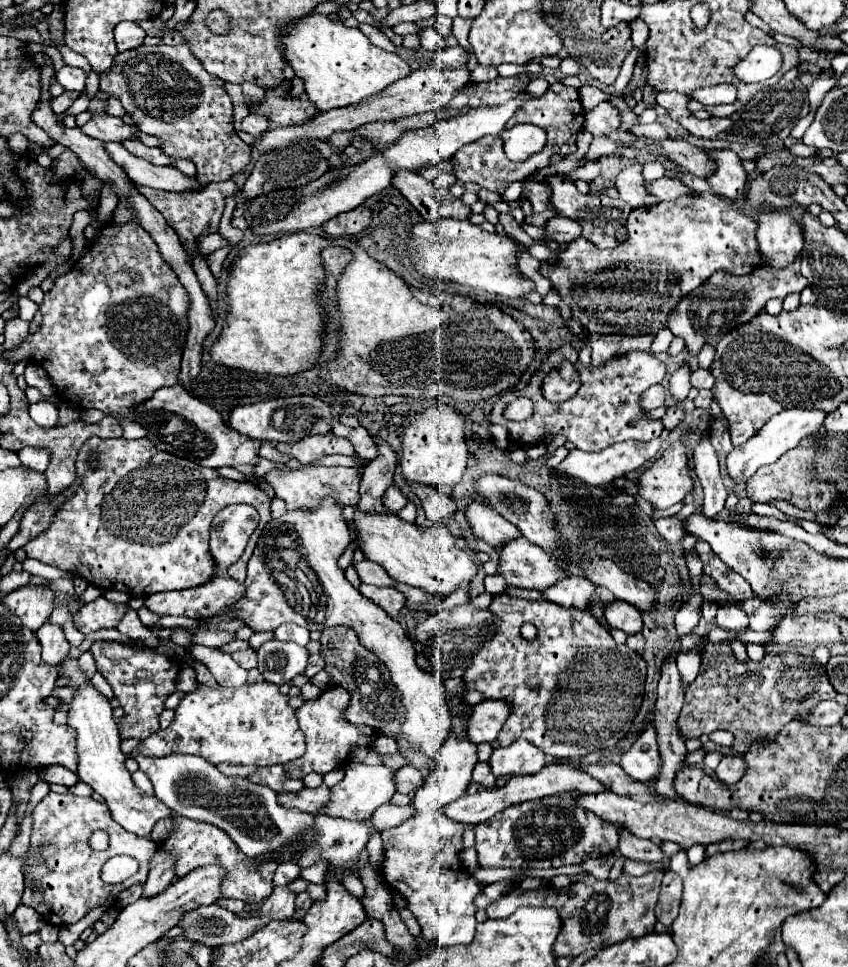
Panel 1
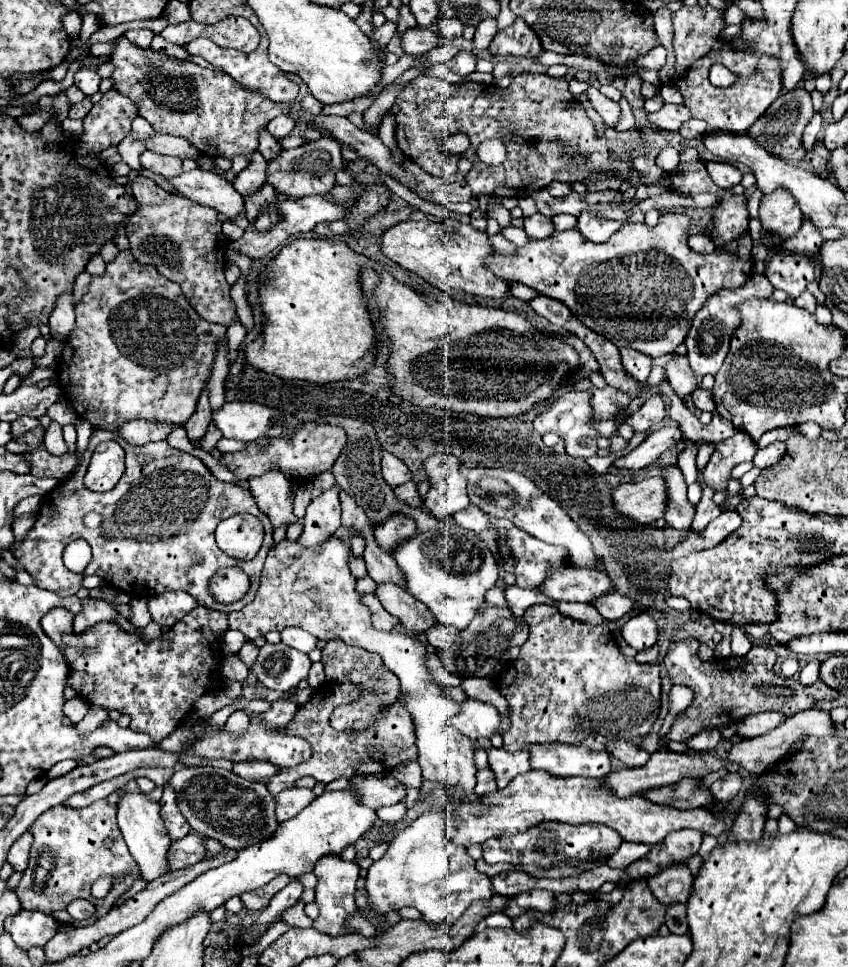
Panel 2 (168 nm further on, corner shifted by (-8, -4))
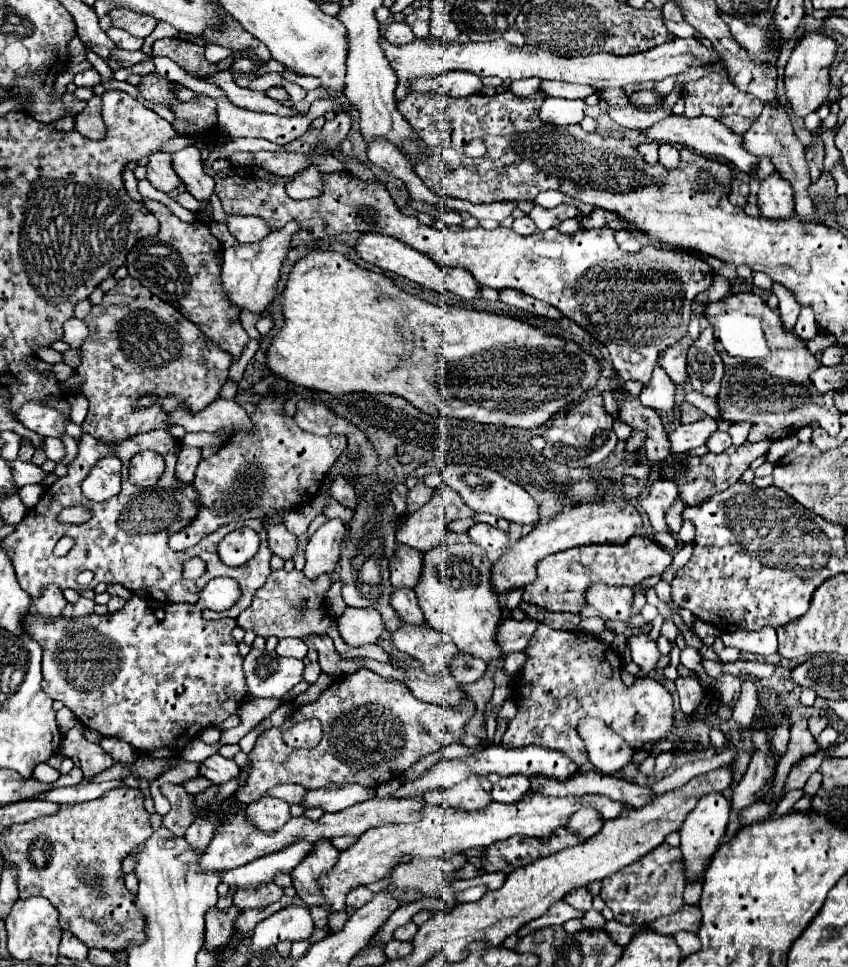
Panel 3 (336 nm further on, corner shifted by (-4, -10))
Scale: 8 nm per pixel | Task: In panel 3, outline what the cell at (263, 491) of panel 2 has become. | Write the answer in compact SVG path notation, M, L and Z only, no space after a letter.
M272 523L266 527L268 547L282 559L290 559L296 553L296 535L284 523Z

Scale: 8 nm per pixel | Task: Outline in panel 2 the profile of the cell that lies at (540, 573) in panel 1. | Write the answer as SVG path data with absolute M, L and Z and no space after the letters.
M554 569L544 579L540 591L556 601L580 601L588 603L616 585L606 571L598 569Z

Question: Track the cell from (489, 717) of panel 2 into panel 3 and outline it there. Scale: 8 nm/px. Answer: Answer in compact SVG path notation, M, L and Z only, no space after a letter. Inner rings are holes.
M362 669L354 673L352 677L342 677L334 681L314 703L298 707L298 711L282 725L264 731L258 739L254 749L250 751L252 771L246 779L246 783L236 791L236 799L240 803L254 803L272 787L284 785L284 783L298 783L306 789L320 789L328 787L332 783L344 785L344 783L364 783L366 787L378 787L390 779L400 777L404 771L408 771L420 757L440 751L452 743L458 743L462 735L466 733L466 725L476 715L476 703L472 699L464 699L454 707L442 707L436 703L424 703L412 695L412 691L402 685L400 681L384 679L368 669ZM316 717L322 721L322 741L314 749L294 749L288 747L282 739L282 733L290 729L292 725Z

